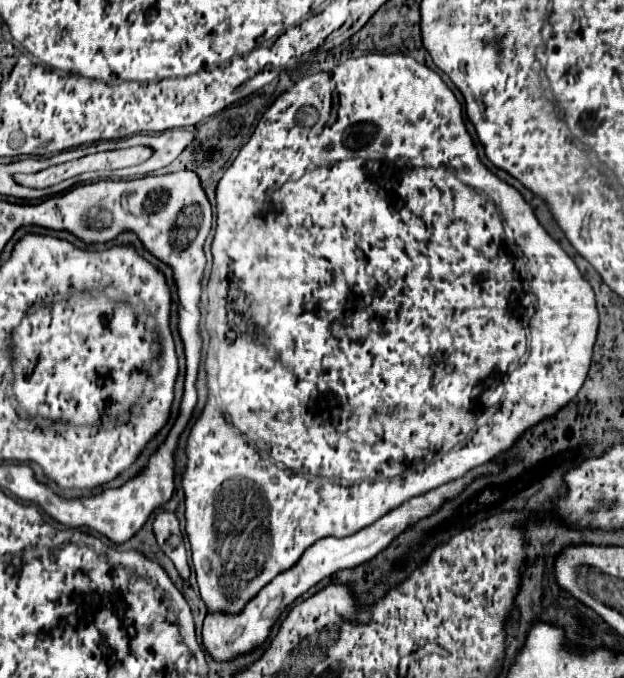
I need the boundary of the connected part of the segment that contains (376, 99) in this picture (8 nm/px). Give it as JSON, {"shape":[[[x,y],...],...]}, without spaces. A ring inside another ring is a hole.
{"shape":[[[369,54],[345,60],[331,72],[319,72],[299,80],[261,116],[249,142],[239,150],[239,156],[217,182],[215,200],[217,226],[211,242],[213,268],[207,282],[209,304],[205,318],[209,332],[205,358],[209,406],[199,414],[187,438],[187,466],[181,474],[181,486],[185,492],[185,532],[191,544],[201,598],[209,612],[235,614],[267,582],[289,570],[313,542],[327,536],[345,538],[355,534],[403,504],[403,500],[457,480],[471,468],[493,460],[509,450],[531,426],[555,416],[559,408],[567,406],[577,396],[587,378],[593,344],[597,340],[599,314],[593,288],[565,250],[545,232],[533,208],[527,206],[513,186],[499,180],[481,164],[477,148],[467,134],[459,100],[437,72],[409,56]],[[335,90],[339,102],[337,120],[333,118]],[[409,156],[423,156],[433,168],[413,168]],[[503,224],[511,228],[513,244],[507,240]],[[299,250],[305,250],[301,264]],[[283,256],[295,258],[295,264],[283,264],[283,260],[279,264]],[[531,304],[535,304],[533,314],[529,314]],[[339,440],[367,440],[367,444],[339,444]]]}

